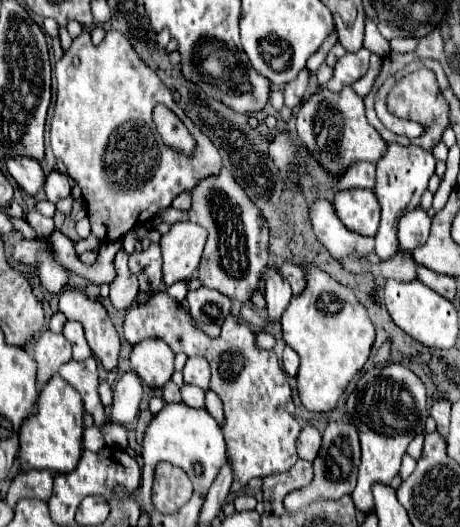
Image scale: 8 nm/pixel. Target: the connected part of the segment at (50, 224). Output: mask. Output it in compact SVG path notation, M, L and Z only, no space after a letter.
M35 208L28 213L27 223L38 237L49 237L55 231L54 220L52 218L47 220Z

